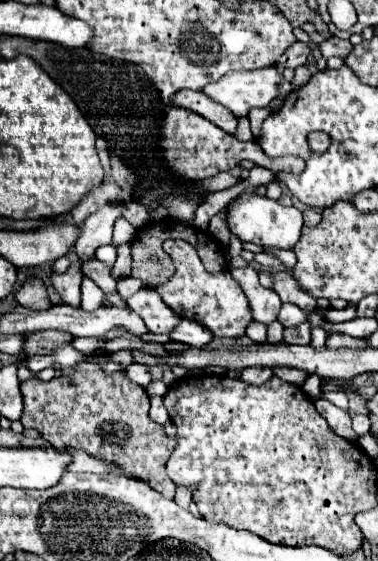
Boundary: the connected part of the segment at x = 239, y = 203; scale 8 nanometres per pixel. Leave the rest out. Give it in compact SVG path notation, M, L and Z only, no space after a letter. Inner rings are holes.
M241 193L225 209L225 221L227 227L237 239L243 243L257 243L257 245L267 245L267 247L277 247L277 249L293 249L293 245L301 237L301 227L303 227L303 217L301 211L295 207L283 207L279 201L273 201L269 197L261 197L257 193Z

